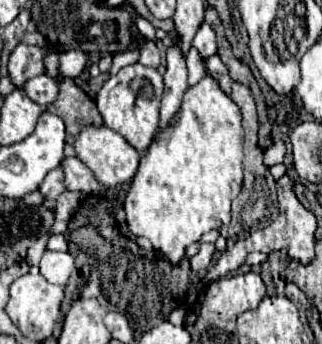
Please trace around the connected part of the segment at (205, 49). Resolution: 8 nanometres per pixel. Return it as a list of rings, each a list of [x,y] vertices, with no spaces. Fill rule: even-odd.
[[[203,24],[199,28],[199,32],[193,38],[193,48],[197,48],[199,56],[203,60],[211,58],[213,54],[217,54],[217,44],[215,44],[215,32],[209,28],[209,24]]]

